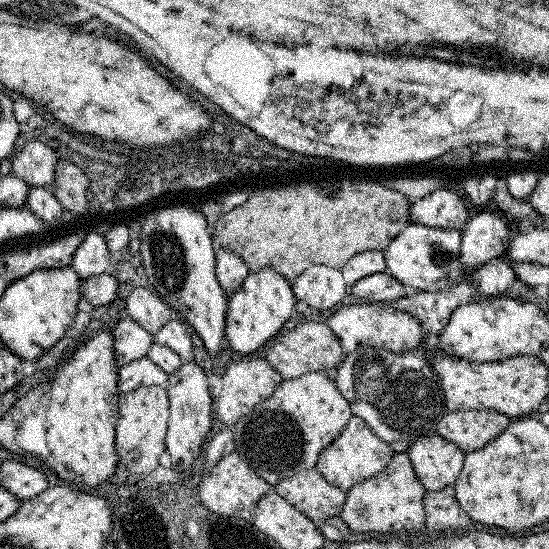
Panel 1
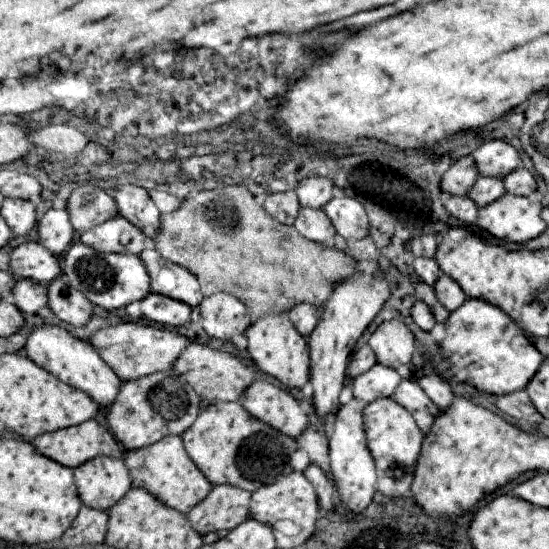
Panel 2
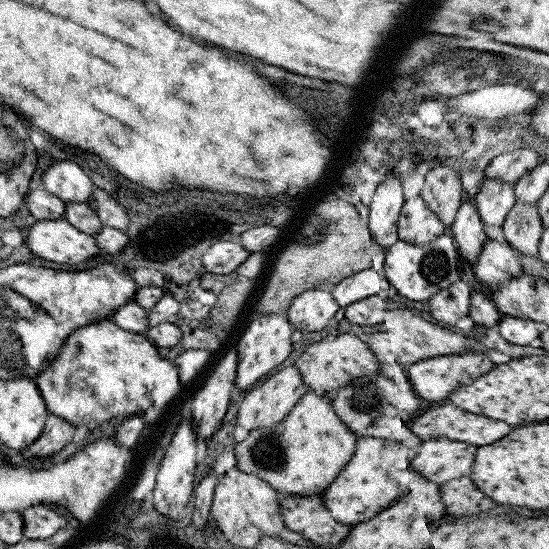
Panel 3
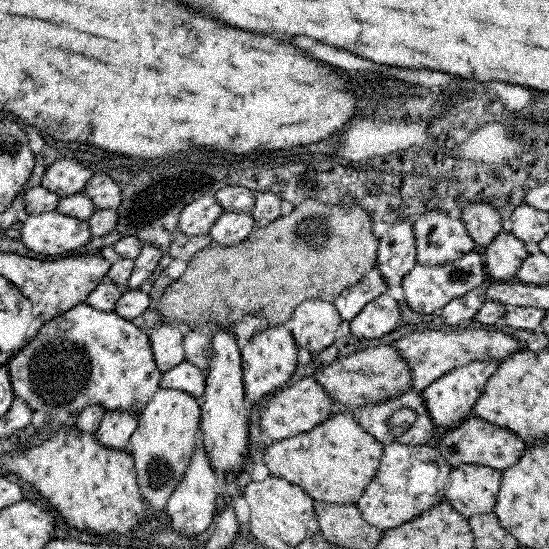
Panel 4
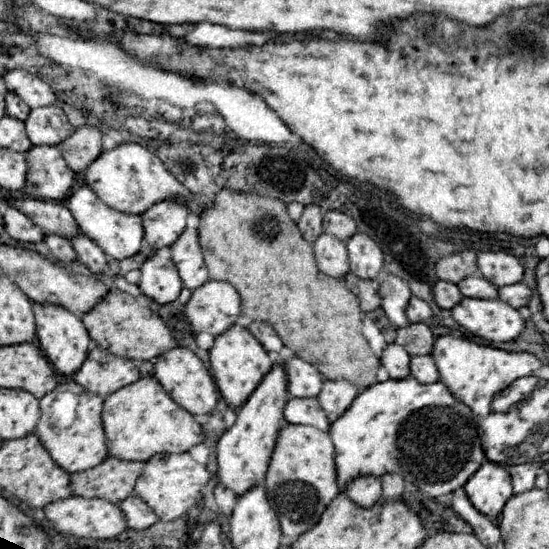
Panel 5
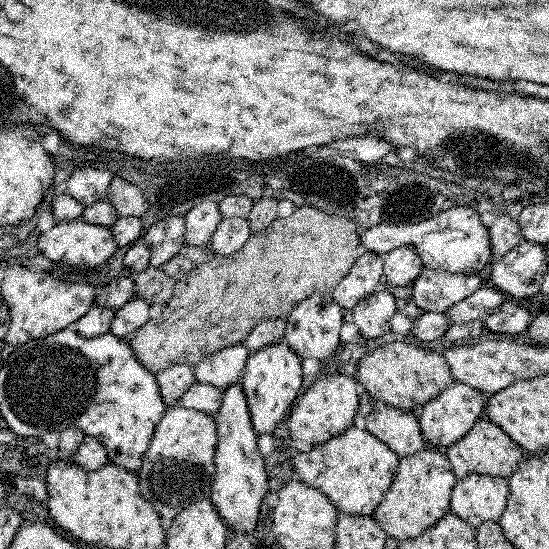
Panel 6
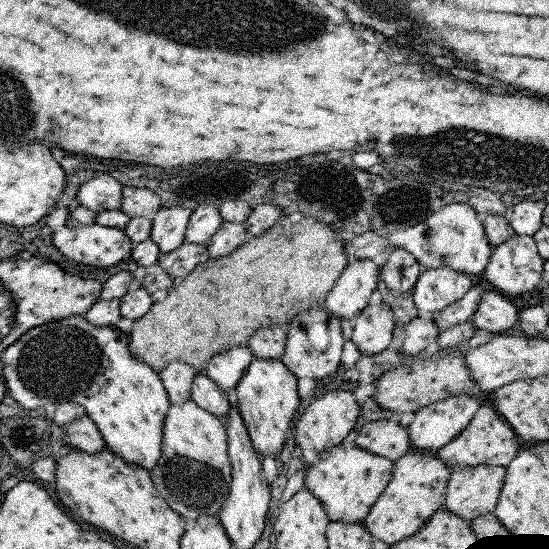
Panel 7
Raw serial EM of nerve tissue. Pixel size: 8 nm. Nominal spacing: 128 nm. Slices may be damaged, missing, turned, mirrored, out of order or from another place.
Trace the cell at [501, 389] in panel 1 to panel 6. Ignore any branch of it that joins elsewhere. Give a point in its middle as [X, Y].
[538, 414]

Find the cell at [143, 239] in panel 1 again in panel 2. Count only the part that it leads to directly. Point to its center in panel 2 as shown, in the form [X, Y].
[354, 303]

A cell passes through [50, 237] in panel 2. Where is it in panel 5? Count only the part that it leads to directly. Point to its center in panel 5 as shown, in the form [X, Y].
[49, 178]

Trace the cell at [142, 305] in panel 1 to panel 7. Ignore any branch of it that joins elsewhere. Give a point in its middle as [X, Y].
[175, 379]

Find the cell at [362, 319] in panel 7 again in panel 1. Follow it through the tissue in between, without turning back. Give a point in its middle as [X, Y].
[385, 288]

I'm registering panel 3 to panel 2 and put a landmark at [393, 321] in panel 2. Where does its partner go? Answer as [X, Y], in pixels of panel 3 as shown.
[192, 342]

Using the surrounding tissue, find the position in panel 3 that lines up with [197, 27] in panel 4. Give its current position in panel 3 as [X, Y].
[211, 50]

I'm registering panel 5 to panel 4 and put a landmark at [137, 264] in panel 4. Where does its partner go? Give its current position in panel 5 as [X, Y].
[407, 322]

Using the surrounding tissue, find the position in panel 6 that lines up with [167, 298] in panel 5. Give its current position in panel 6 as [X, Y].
[363, 326]

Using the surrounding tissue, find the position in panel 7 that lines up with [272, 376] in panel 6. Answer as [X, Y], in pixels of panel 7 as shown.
[268, 383]

